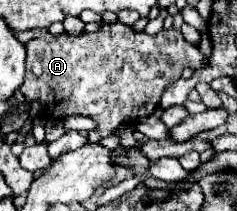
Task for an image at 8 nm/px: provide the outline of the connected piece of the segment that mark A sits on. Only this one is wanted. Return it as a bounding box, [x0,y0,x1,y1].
[20,23,204,137]

